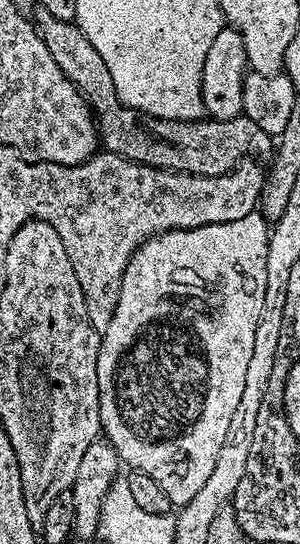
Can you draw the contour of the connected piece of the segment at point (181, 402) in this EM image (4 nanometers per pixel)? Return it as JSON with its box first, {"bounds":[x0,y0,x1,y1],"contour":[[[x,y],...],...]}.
{"bounds":[97,211,270,507],"contour":[[[254,211],[251,215],[243,215],[243,219],[235,219],[231,223],[211,223],[207,227],[194,229],[172,229],[150,237],[134,251],[133,258],[127,263],[115,315],[111,315],[111,323],[101,333],[97,370],[99,415],[104,440],[111,442],[122,462],[126,466],[130,465],[130,470],[151,475],[151,479],[155,479],[155,483],[159,483],[159,487],[167,491],[170,506],[180,507],[195,499],[203,483],[207,483],[215,467],[215,458],[219,456],[219,447],[223,447],[223,439],[227,436],[227,426],[235,416],[235,407],[239,407],[255,340],[255,326],[259,323],[259,311],[263,311],[263,295],[267,295],[267,247],[270,232],[270,222],[260,212]]]}

